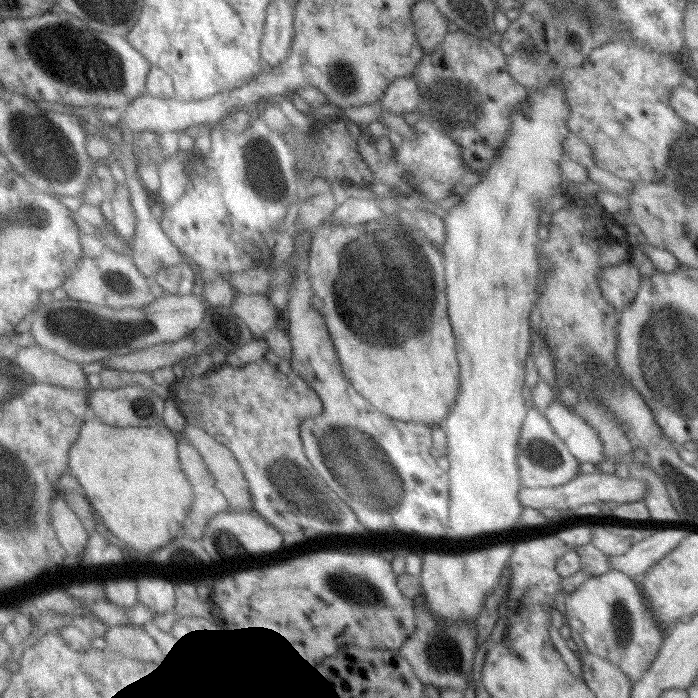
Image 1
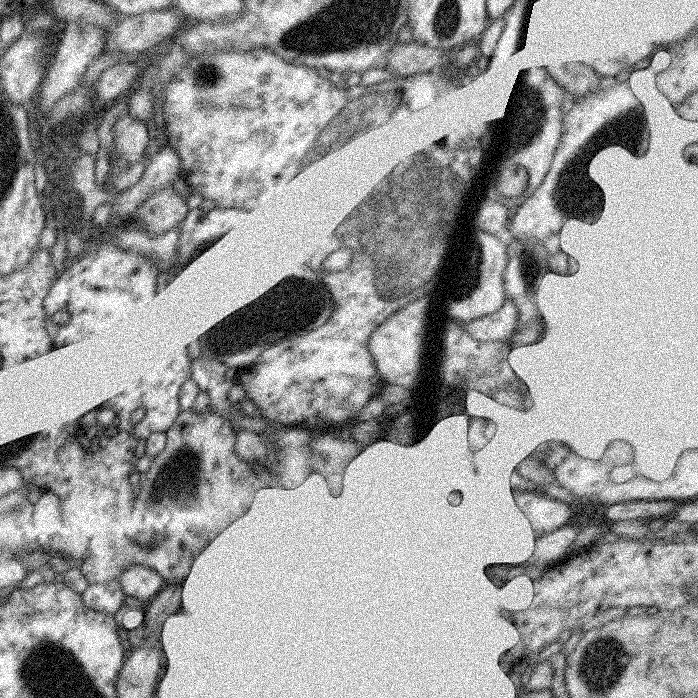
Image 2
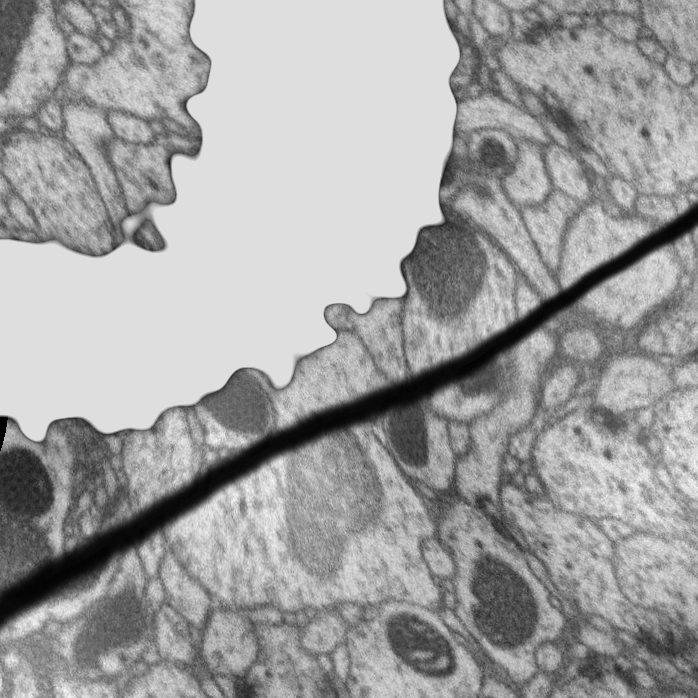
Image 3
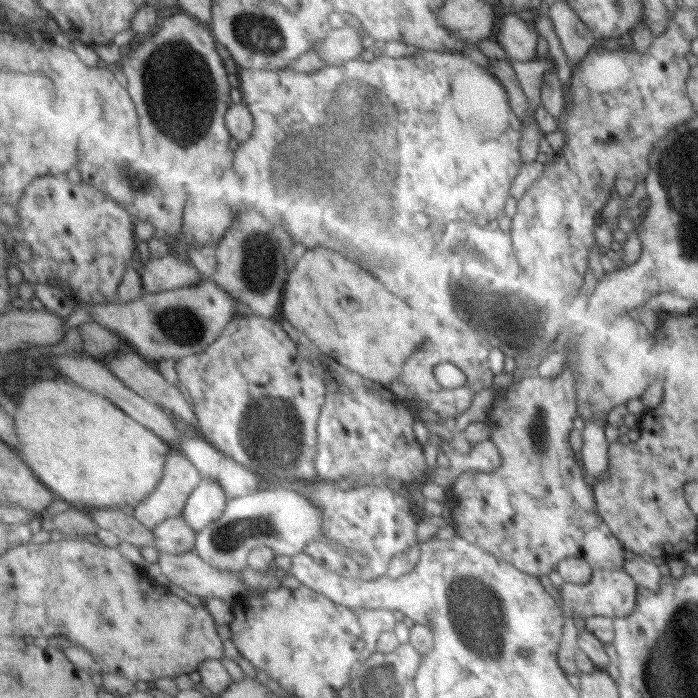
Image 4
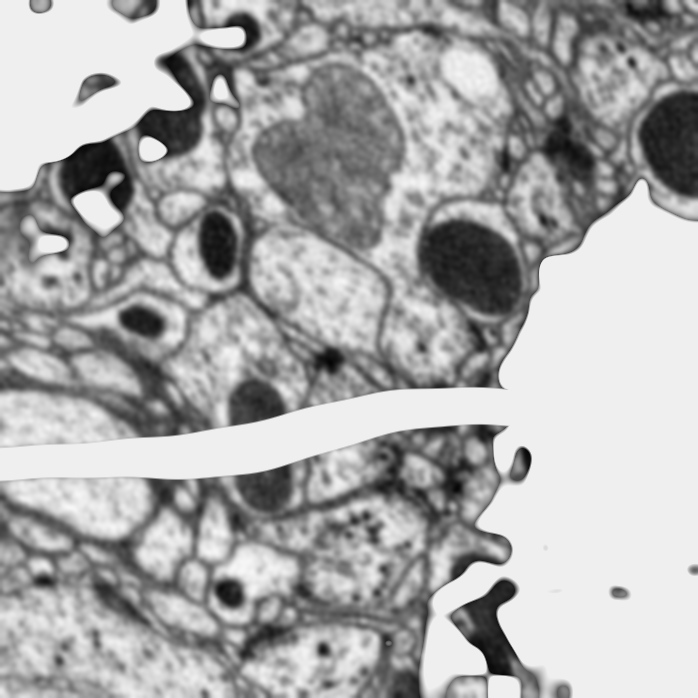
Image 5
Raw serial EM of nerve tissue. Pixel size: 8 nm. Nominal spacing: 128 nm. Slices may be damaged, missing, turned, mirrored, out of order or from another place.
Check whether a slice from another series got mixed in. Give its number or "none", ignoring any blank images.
none

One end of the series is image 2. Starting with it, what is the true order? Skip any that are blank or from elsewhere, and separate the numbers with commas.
2, 5, 4, 3, 1

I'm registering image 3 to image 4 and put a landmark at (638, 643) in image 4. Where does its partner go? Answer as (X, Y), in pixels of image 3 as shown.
(46, 38)

